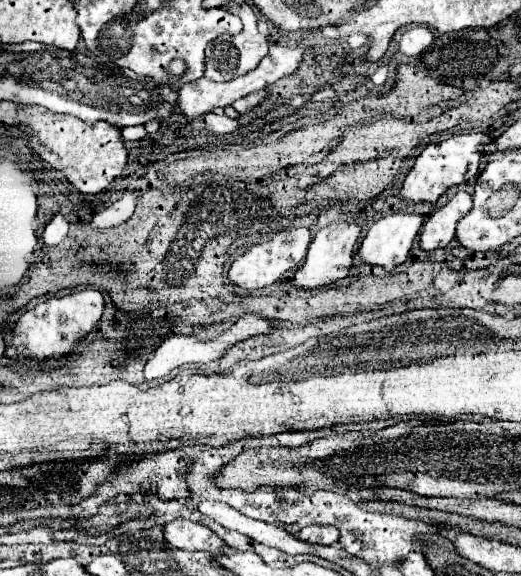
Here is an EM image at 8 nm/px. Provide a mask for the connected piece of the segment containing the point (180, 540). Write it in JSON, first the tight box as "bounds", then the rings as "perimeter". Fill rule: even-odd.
{"bounds":[163,518,225,558],"perimeter":[[[179,518],[169,522],[163,528],[163,532],[165,532],[165,540],[179,550],[201,550],[201,552],[209,552],[213,558],[225,552],[225,542],[207,526],[197,522]]]}

